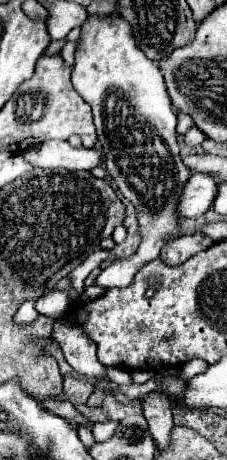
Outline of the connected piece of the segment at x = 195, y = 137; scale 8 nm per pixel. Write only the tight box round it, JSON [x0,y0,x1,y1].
[184,126,206,146]

